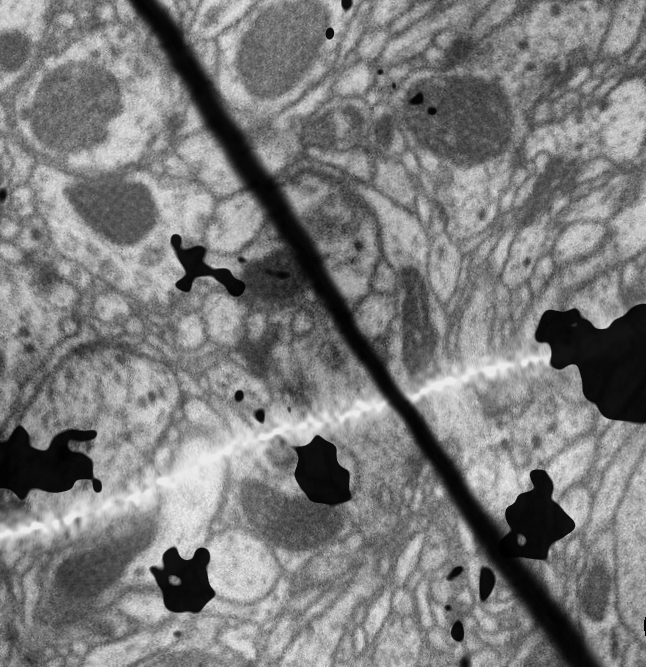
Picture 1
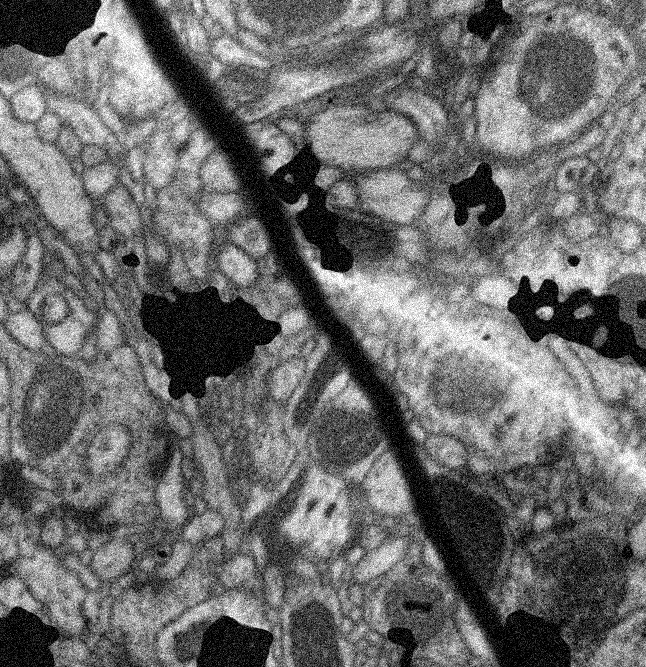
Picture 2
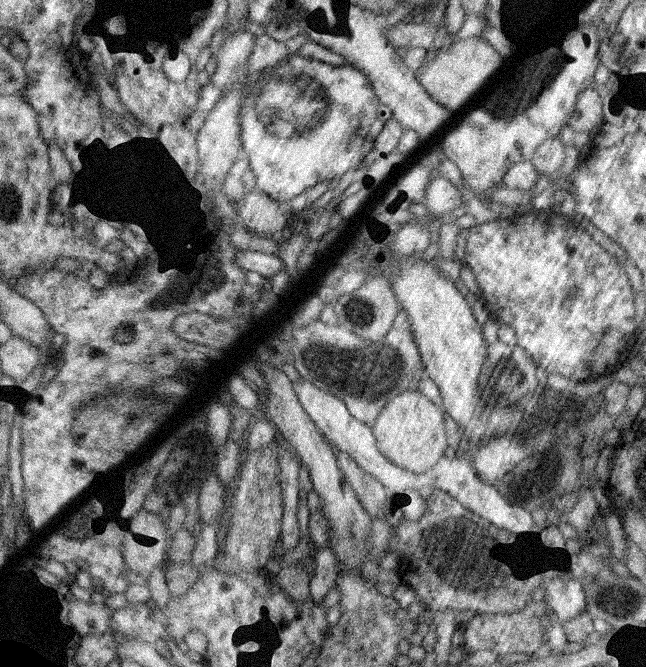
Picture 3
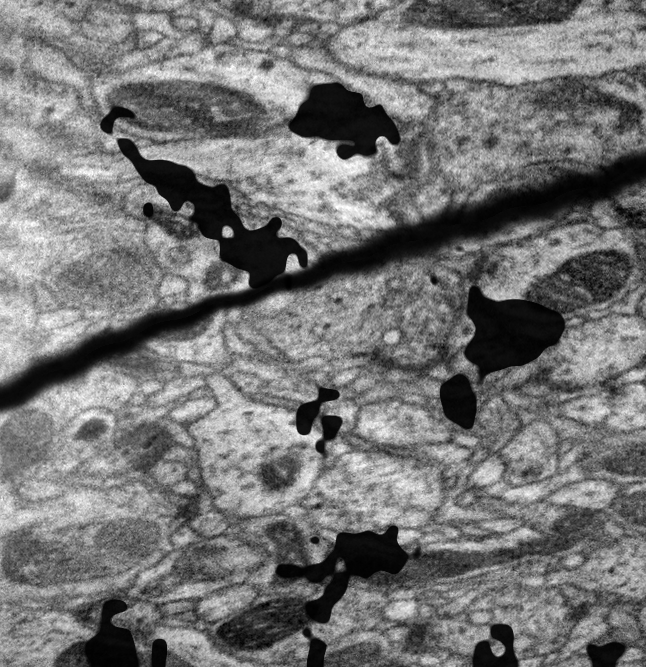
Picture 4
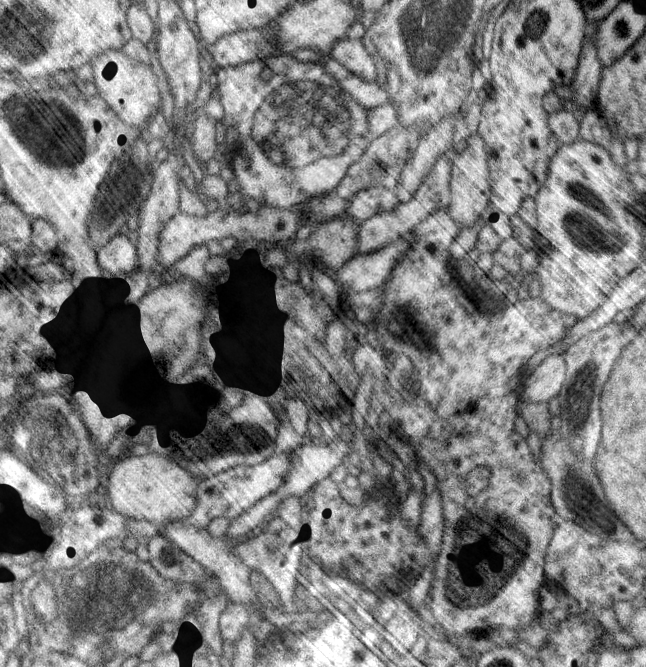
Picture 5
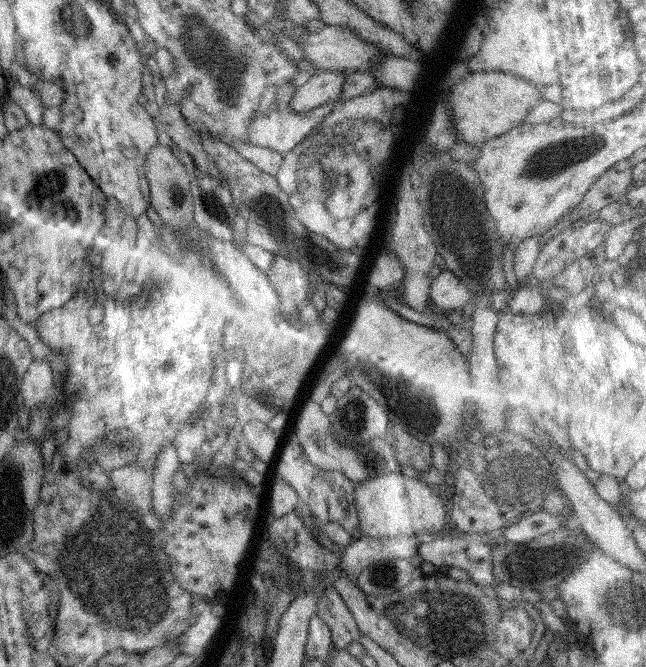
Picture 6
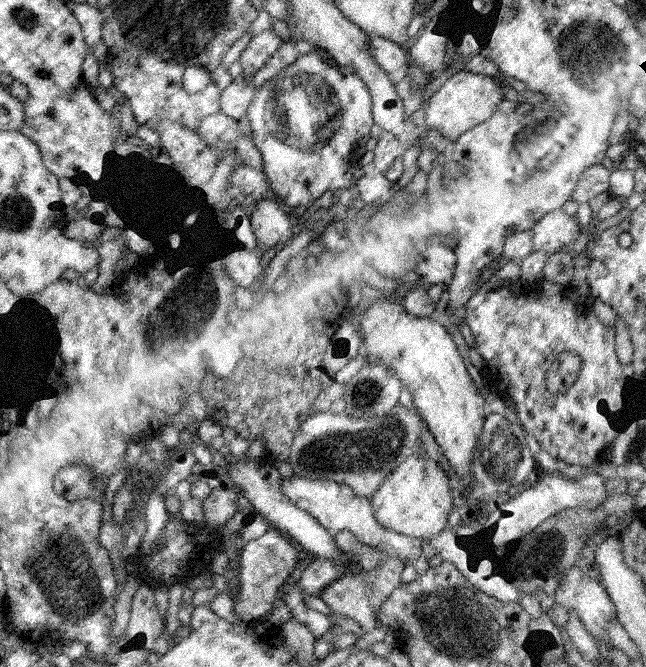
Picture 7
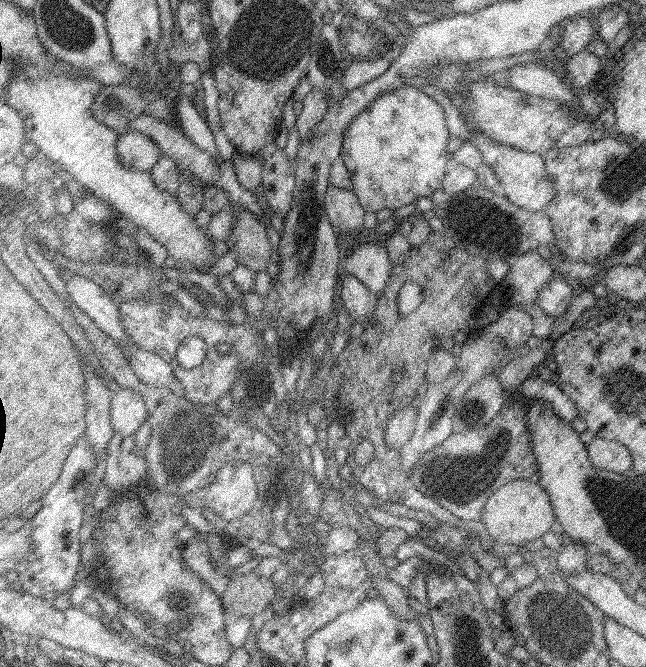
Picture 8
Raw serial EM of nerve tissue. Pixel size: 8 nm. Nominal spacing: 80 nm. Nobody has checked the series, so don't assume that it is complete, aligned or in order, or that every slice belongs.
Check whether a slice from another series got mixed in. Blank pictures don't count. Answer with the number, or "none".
4

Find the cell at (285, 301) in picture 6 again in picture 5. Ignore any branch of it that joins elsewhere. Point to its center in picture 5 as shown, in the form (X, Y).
(334, 241)

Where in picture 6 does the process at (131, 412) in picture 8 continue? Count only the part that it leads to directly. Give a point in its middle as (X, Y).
(38, 387)

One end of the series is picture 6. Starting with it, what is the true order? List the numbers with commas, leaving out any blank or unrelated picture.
6, 5, 7, 3, 1, 8, 2

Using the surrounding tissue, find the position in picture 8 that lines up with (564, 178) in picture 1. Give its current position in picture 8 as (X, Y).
(167, 90)

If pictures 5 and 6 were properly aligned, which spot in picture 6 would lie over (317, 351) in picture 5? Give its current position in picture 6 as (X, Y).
(293, 364)

